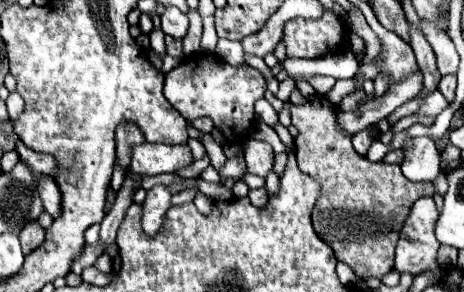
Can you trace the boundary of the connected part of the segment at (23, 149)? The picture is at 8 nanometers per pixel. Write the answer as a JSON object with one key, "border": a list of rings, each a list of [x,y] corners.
{"border":[[[22,140],[16,142],[16,152],[20,154],[20,160],[24,164],[28,164],[34,174],[48,174],[48,176],[54,174],[56,162],[54,162],[52,156],[40,154],[40,152],[34,152],[34,150],[28,150],[28,146],[22,144]]]}

